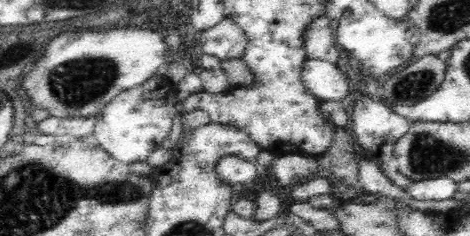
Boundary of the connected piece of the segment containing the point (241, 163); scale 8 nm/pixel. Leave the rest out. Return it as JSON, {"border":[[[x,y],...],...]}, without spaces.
{"border":[[[238,156],[222,157],[215,165],[216,175],[228,186],[243,186],[254,181],[259,175],[252,161]]]}

